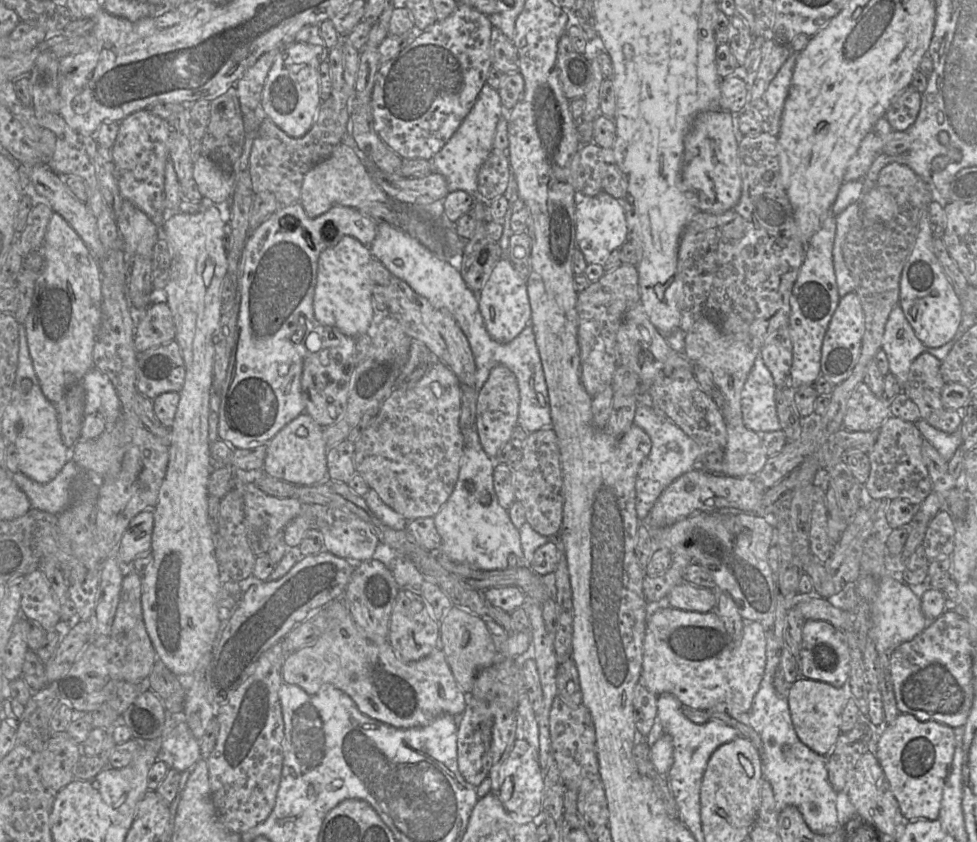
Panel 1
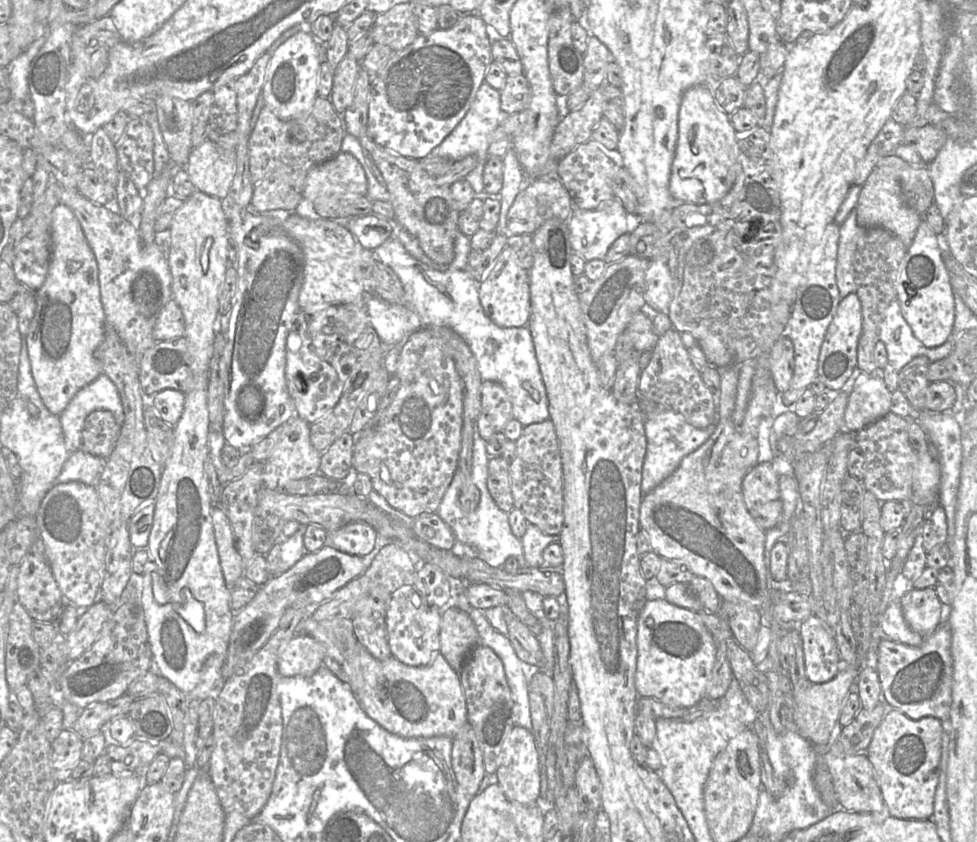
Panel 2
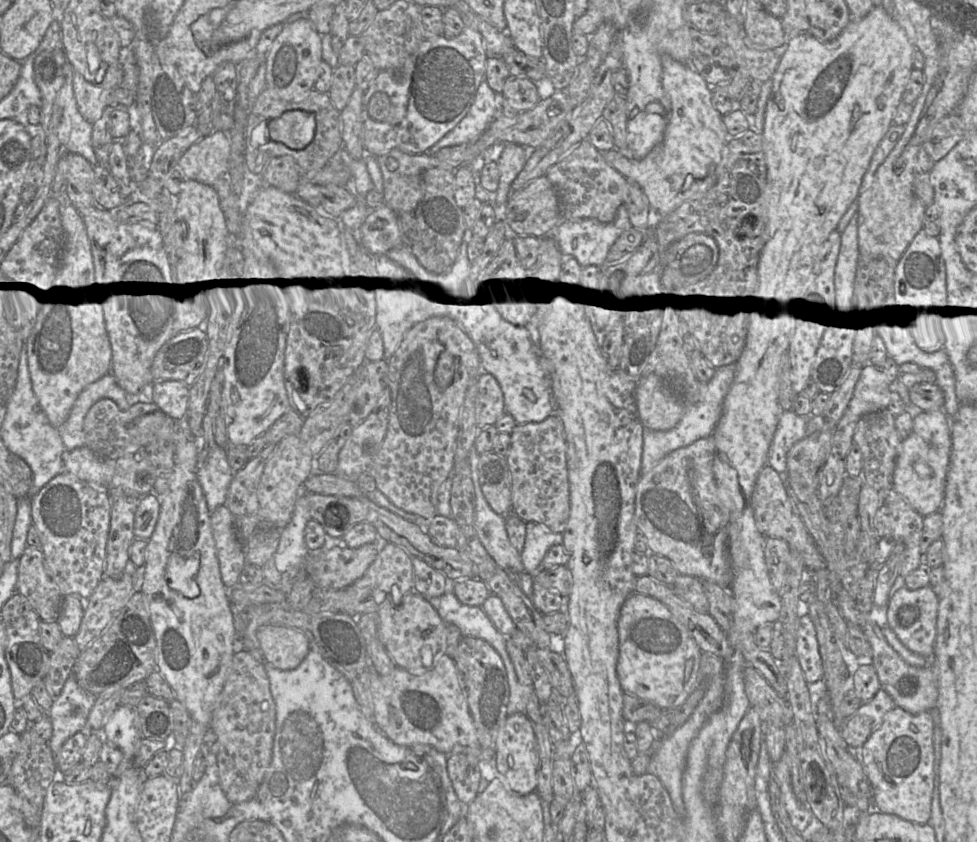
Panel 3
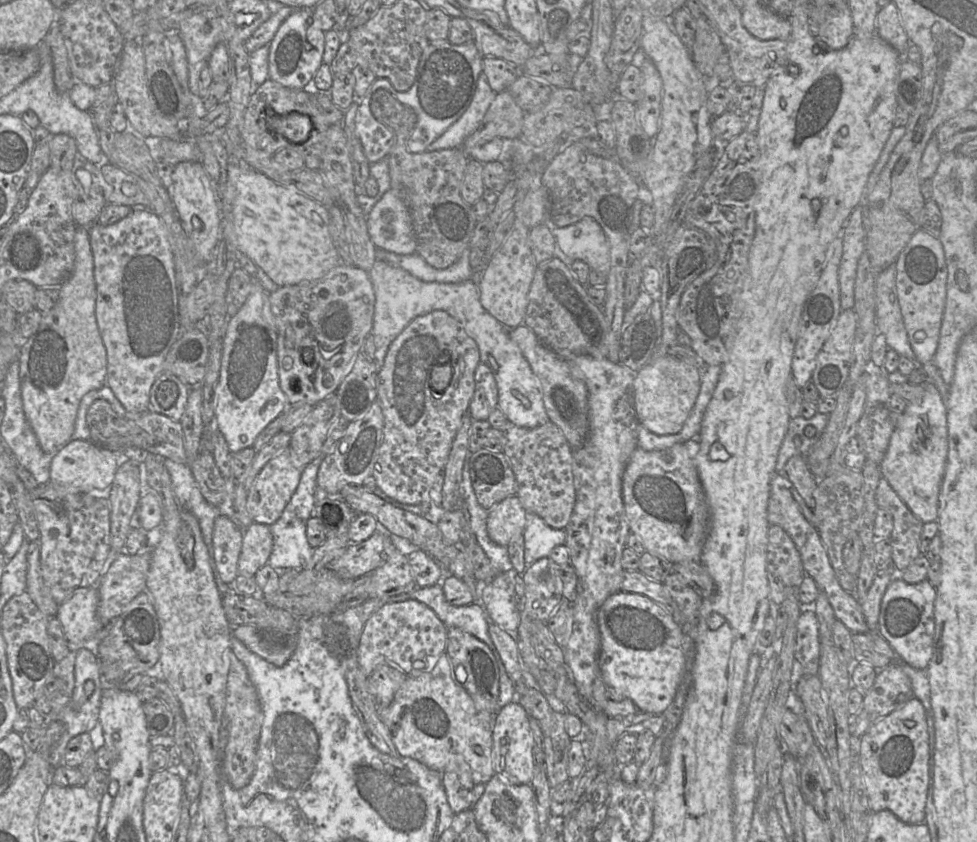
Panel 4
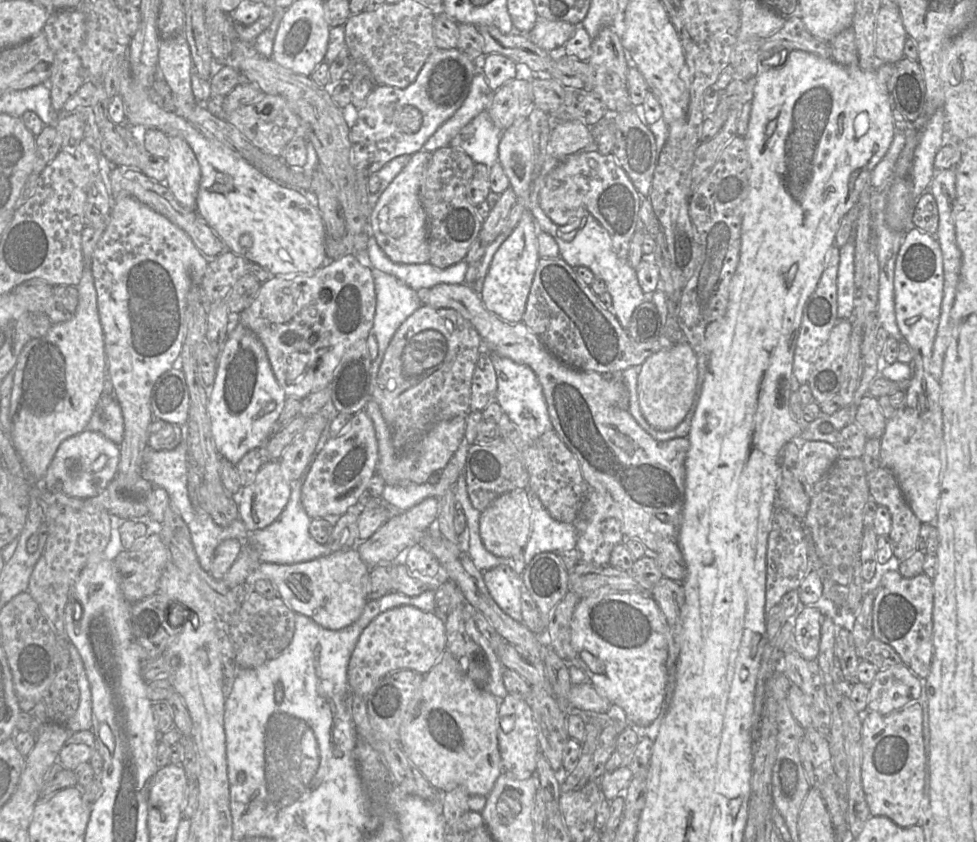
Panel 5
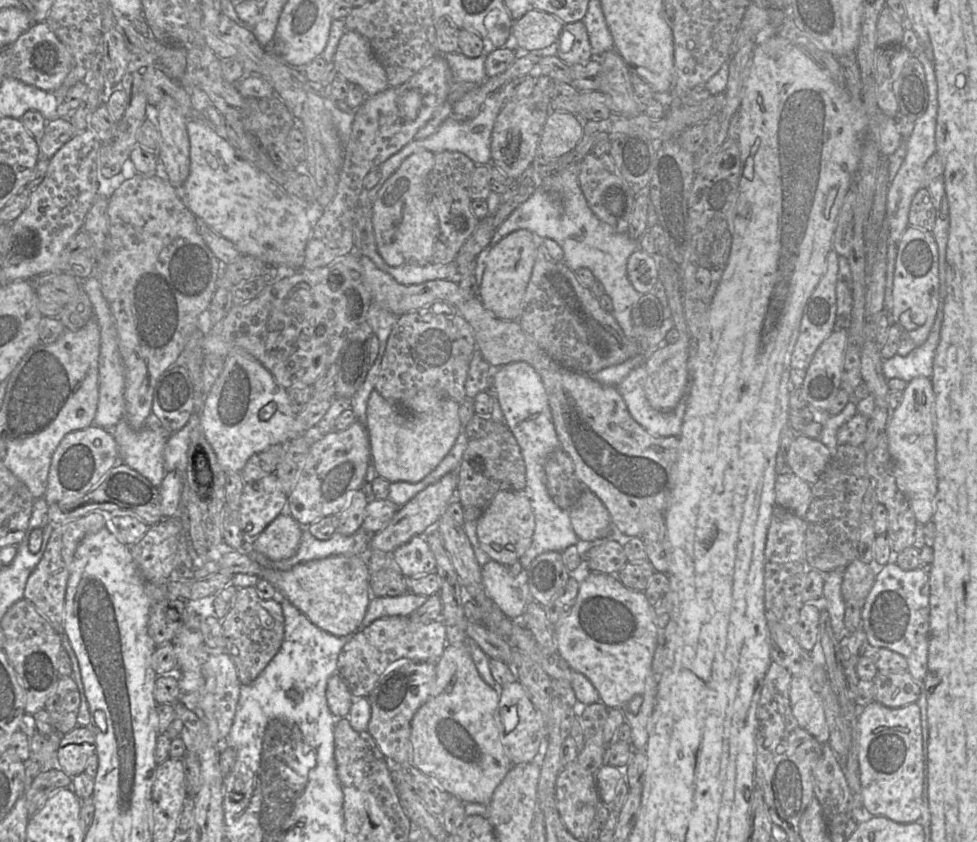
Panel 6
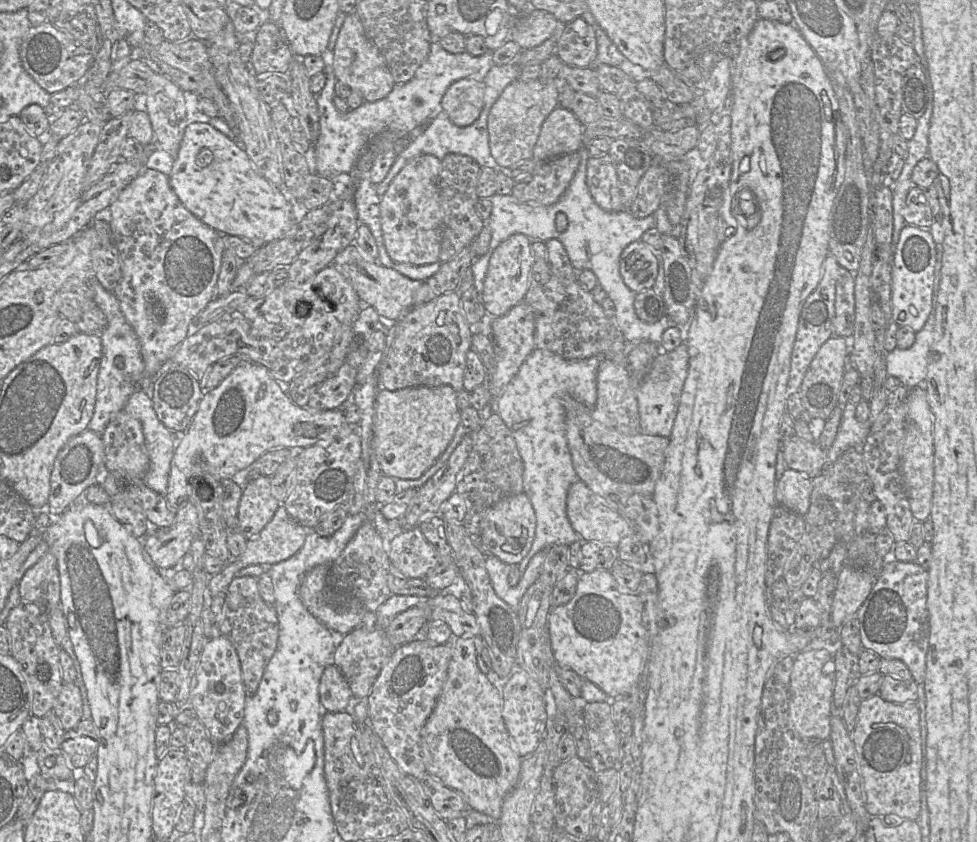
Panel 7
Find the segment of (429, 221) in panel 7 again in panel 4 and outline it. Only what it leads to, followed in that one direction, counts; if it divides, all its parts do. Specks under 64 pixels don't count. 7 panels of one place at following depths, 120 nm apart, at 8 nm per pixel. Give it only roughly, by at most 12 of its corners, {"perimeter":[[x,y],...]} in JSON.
{"perimeter":[[390,188],[367,216],[375,247],[416,252],[412,218]]}

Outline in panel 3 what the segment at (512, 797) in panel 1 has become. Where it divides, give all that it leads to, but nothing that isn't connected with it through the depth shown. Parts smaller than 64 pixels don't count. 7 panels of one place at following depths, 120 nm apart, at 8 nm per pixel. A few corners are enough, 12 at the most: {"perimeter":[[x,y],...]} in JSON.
{"perimeter":[[509,715],[495,768],[520,795],[537,787],[532,723]]}

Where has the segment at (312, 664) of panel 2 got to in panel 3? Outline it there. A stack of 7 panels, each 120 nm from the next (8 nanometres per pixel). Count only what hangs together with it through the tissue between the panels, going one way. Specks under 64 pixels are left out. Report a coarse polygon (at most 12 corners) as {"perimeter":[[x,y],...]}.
{"perimeter":[[260,626],[263,661],[297,668],[310,649],[305,634],[288,626]]}

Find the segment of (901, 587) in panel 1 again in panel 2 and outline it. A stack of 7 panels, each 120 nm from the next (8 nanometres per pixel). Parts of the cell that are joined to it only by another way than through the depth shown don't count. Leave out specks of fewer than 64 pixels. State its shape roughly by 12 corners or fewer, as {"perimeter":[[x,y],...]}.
{"perimeter":[[900,601],[882,616],[884,638],[914,647],[925,639],[906,623]]}

